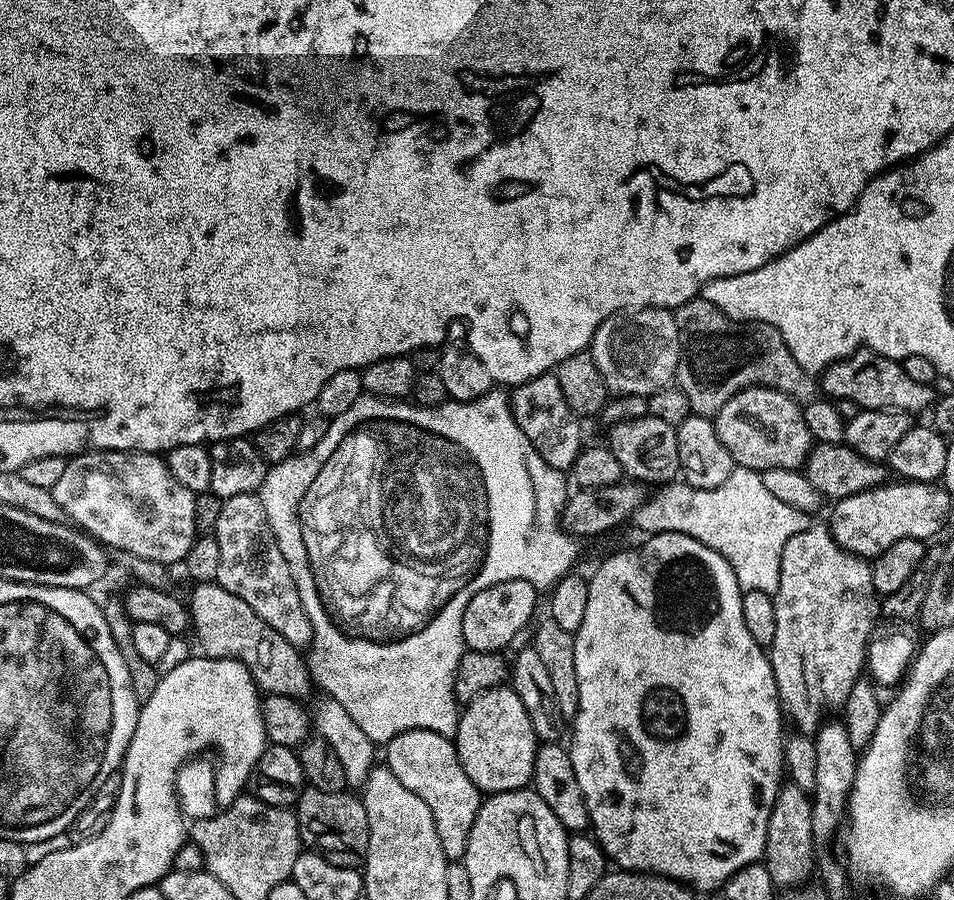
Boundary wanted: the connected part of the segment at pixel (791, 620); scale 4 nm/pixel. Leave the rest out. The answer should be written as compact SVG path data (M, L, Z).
M813 523L786 542L786 550L782 550L780 585L774 593L774 642L770 646L770 659L780 707L787 719L796 723L795 731L815 733L826 719L824 711L839 709L846 702L850 690L854 690L854 682L865 671L868 640L878 625L876 615L879 617L881 612L882 600L872 585L871 563L863 556L847 552L832 537L827 523Z

